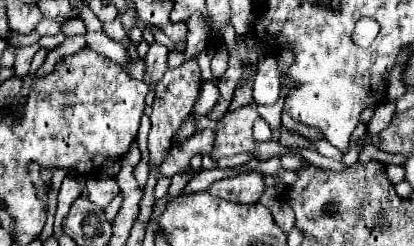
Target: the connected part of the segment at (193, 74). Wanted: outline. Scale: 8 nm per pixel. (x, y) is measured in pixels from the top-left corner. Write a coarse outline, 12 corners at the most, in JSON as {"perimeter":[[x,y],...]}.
{"perimeter":[[197,60],[167,70],[151,112],[151,174],[141,210],[153,212],[153,168],[201,90]]}

